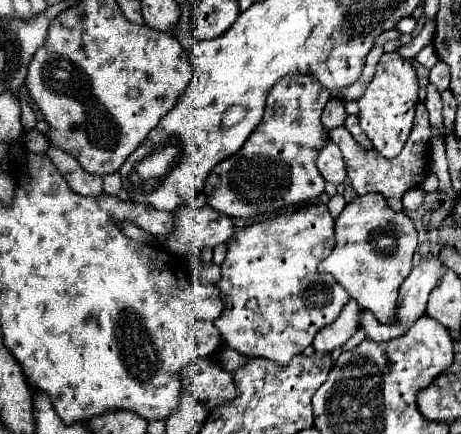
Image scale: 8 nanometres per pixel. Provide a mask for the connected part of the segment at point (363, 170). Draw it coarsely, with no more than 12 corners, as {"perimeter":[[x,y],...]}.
{"perimeter":[[427,109],[395,159],[365,151],[345,127],[329,133],[357,191],[403,211],[405,191],[429,173]]}

